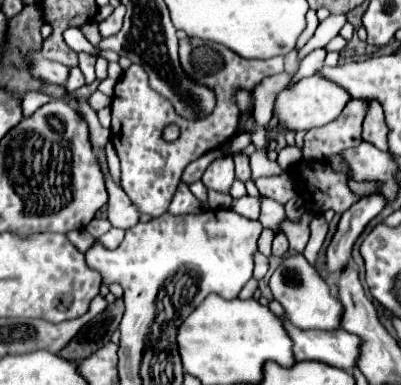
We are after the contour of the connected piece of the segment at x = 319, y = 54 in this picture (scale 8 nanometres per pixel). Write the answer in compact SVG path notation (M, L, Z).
M316 49L316 51L312 51L312 53L310 53L302 63L300 63L298 73L294 75L294 79L290 81L288 86L294 85L296 81L300 81L300 79L302 79L302 77L306 77L306 75L314 75L314 73L322 67L324 57L326 57L326 49Z

